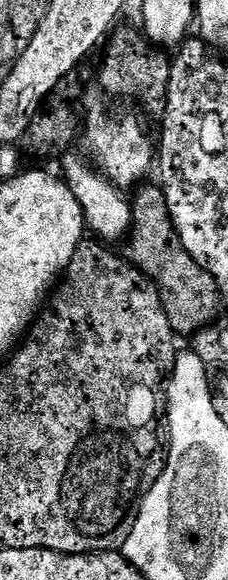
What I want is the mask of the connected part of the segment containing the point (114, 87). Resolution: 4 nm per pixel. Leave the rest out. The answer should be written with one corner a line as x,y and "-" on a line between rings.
137,30
113,33
105,44
106,64
98,71
98,83
118,99
139,103
148,114
161,117
166,112
171,60
158,55
159,48

